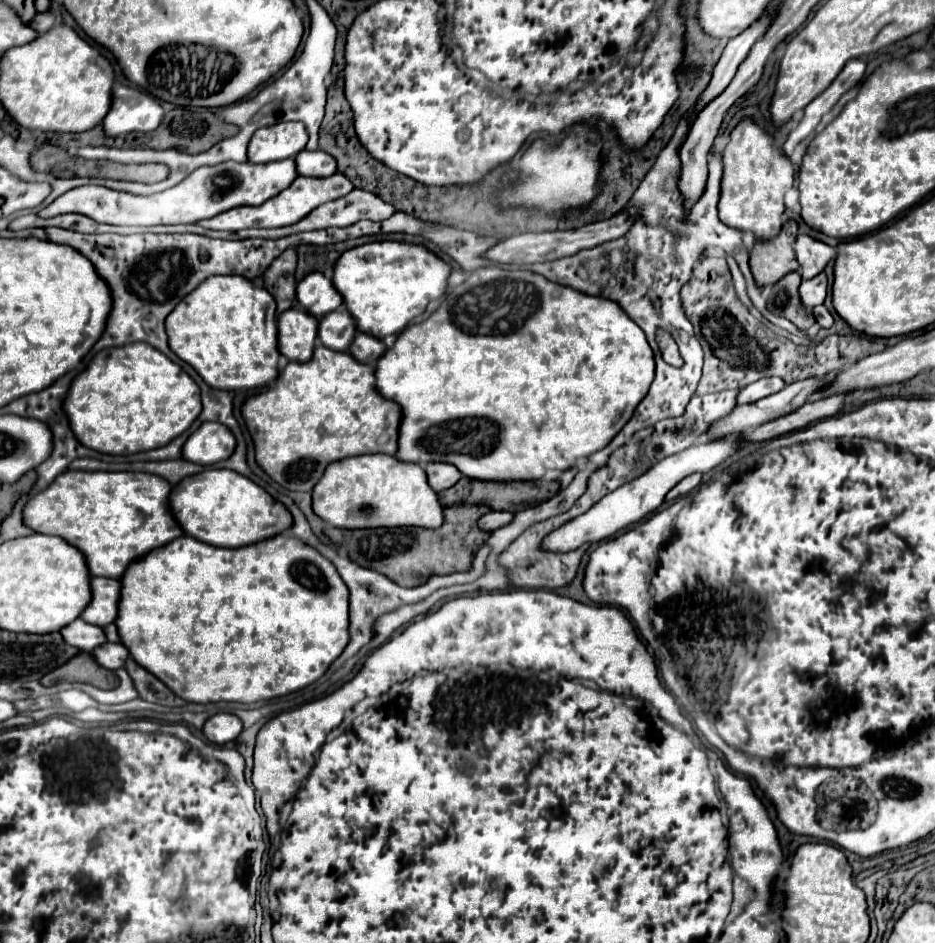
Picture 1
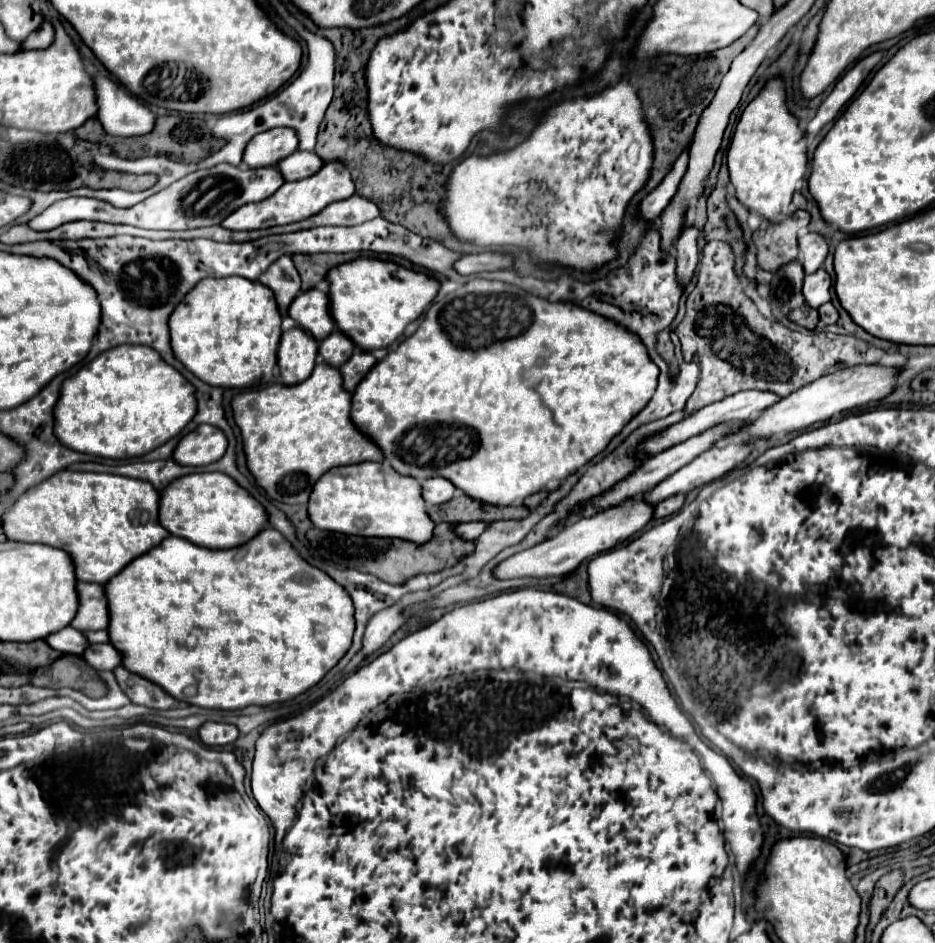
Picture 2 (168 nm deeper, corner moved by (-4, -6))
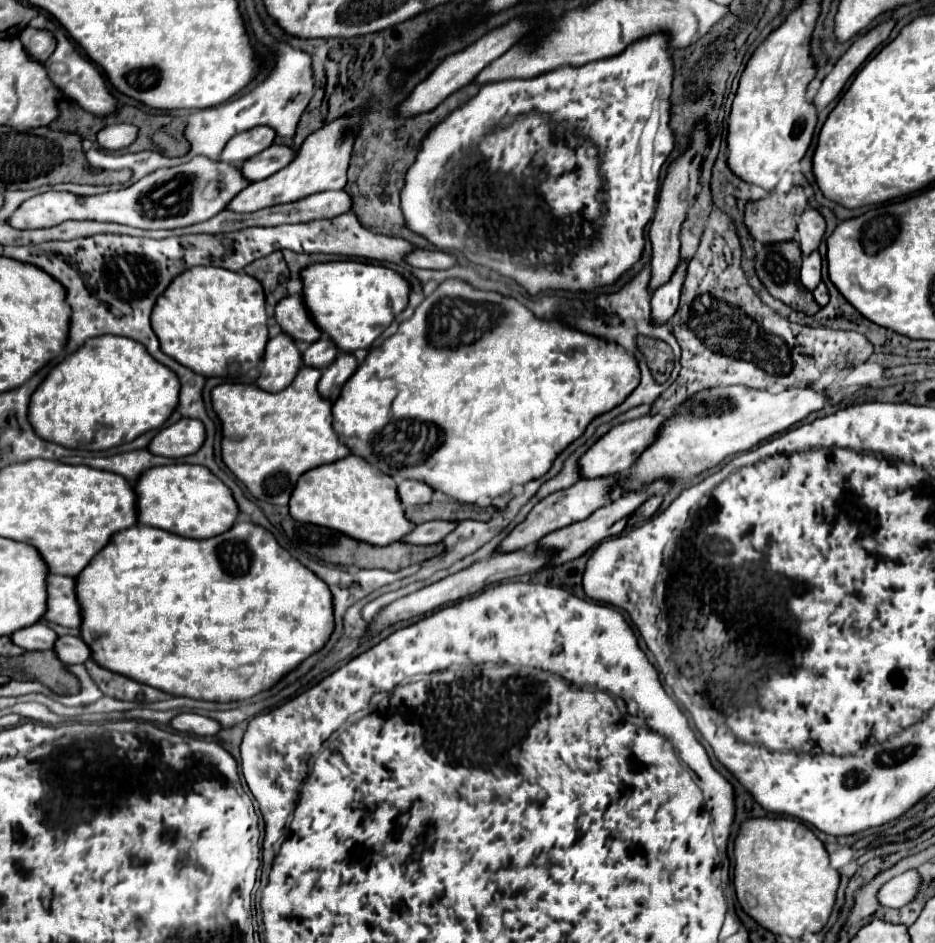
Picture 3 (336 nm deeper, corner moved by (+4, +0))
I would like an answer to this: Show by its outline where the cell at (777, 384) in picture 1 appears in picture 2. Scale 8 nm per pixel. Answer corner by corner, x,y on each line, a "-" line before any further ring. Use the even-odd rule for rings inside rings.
740,391
736,395
730,395
730,397
722,399
722,401
716,401
716,403
710,403
710,405
702,407
700,411
692,413
690,417
686,417
686,421
682,421
680,425
674,425
674,427
666,429
666,433
658,433
658,437
650,437
650,441
642,443
640,453
642,453
642,457
644,455
654,455
658,451
664,451
664,449
668,449
668,447
672,447
672,445
676,445
680,441
686,441
686,439
690,439
690,437
694,437
694,435
710,429
712,425
726,423
726,421
744,421
744,419
750,419
750,417
758,415
758,411
766,411
770,405
778,403
778,399
780,397
776,393
770,393
770,391

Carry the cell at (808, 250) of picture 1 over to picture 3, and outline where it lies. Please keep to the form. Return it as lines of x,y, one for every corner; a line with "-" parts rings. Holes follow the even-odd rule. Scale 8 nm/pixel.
808,207
800,217
798,217
798,231
796,231
796,241
800,243
800,249
804,255
810,255
814,249
818,249
822,237
826,231
826,221
822,213
814,207

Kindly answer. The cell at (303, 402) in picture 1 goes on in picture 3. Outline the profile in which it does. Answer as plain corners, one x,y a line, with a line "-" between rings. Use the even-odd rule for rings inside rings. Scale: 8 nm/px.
302,367
296,379
278,393
266,393
256,385
246,383
222,383
212,389
212,409
222,423
222,461
248,487
254,499
272,505
288,505
296,487
296,479
302,473
324,463
334,463
348,455
348,449
332,431
332,403
322,399
316,389
320,375
322,371
318,369

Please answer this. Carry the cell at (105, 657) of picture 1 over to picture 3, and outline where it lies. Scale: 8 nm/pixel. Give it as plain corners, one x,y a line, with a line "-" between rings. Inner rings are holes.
62,635
54,643
54,653
64,665
74,665
74,663
84,663
90,659
88,647
82,643
80,637
72,635

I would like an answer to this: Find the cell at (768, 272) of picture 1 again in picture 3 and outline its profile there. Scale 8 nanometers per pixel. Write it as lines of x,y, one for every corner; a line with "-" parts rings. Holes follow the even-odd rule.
792,187
788,193
772,191
760,201
746,203
746,225
760,243
790,241
796,233
796,215
806,207
802,187

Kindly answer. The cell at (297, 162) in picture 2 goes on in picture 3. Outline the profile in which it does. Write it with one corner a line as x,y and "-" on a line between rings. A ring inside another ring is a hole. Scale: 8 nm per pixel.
274,143
268,149
260,151
258,155
242,161
240,171
242,171
242,177
250,183
262,181
262,179
274,175
276,171
280,171
282,167
286,167
286,163
290,163
292,157
294,157
294,151
290,147

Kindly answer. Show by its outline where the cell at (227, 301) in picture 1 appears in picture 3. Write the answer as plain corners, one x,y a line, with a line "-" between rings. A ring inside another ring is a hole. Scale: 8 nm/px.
192,267
190,271
176,275
166,291
156,299
150,323
156,337
160,339
160,349
184,367
190,367
194,373
204,377
216,375
236,379
258,367
268,341
266,319
264,291
254,277
222,267

